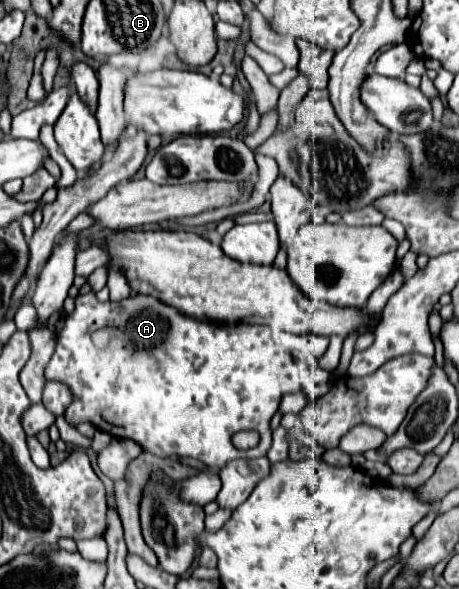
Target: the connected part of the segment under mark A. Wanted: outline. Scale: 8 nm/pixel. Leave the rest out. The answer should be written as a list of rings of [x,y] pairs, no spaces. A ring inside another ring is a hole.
[[[92,292],[78,296],[76,298],[76,310],[66,318],[66,324],[62,328],[62,332],[56,338],[56,352],[52,356],[52,360],[46,366],[46,378],[50,380],[60,380],[66,382],[74,394],[74,402],[72,406],[66,410],[66,420],[74,426],[78,422],[90,422],[96,428],[118,436],[118,438],[132,438],[136,440],[146,452],[160,456],[160,458],[168,458],[172,454],[178,456],[190,456],[196,458],[200,462],[204,462],[206,466],[214,466],[214,468],[222,468],[228,462],[232,462],[234,458],[260,458],[266,456],[270,442],[272,442],[272,432],[270,432],[270,418],[276,414],[278,404],[282,400],[282,394],[292,394],[300,390],[300,380],[296,374],[296,364],[290,358],[288,352],[284,352],[282,348],[278,348],[270,336],[270,328],[268,326],[258,326],[258,324],[220,324],[220,322],[200,322],[198,318],[186,316],[178,310],[174,310],[172,306],[166,306],[164,302],[158,302],[156,298],[150,296],[142,296],[142,294],[132,294],[130,298],[122,300],[122,302],[100,302]],[[240,430],[256,430],[260,434],[260,442],[256,448],[250,450],[238,450],[232,444],[232,436]]]

